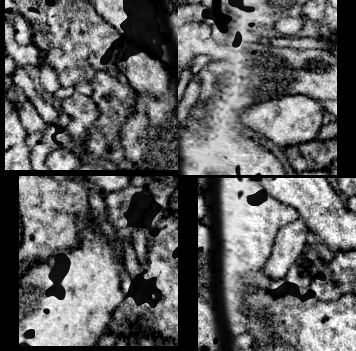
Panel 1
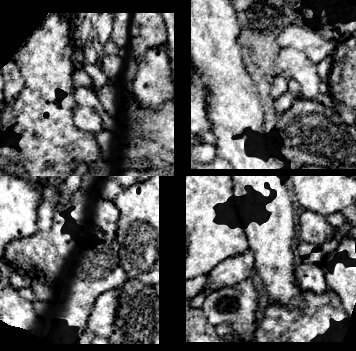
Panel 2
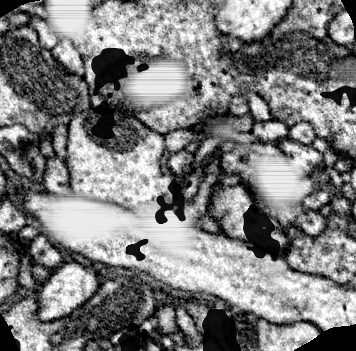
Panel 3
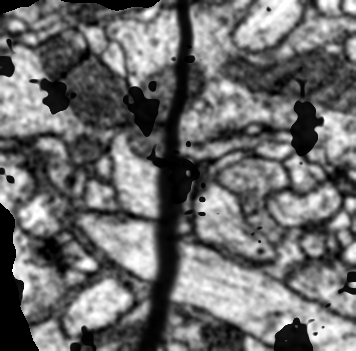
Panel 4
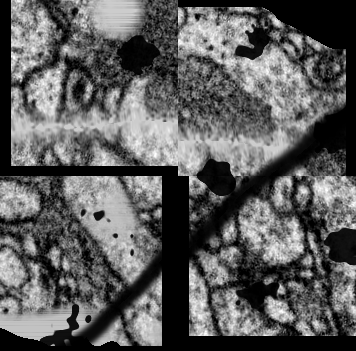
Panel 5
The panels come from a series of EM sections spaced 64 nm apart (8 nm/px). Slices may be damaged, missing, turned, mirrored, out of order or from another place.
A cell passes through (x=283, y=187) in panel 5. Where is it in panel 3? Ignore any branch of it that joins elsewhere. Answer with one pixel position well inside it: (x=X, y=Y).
(x=301, y=160)

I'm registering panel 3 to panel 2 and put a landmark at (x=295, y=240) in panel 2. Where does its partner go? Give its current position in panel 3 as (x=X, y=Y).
(x=43, y=232)

